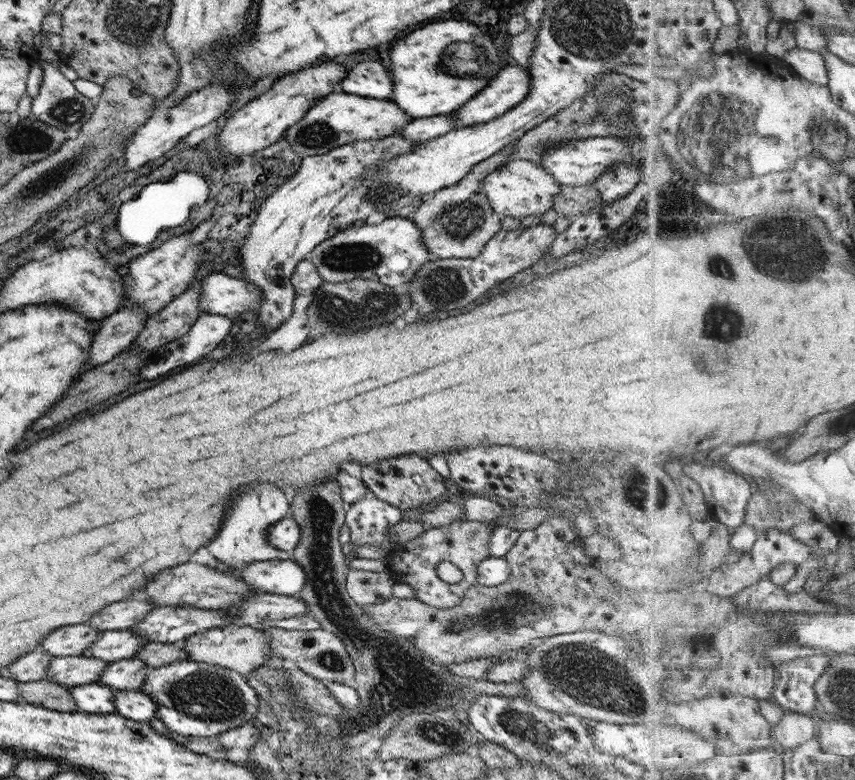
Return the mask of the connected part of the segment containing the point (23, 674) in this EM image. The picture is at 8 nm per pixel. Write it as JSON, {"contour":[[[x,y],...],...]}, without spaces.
{"contour":[[[36,649],[14,660],[2,672],[18,683],[38,681],[45,678],[47,665],[51,659],[52,656],[48,652]]]}

